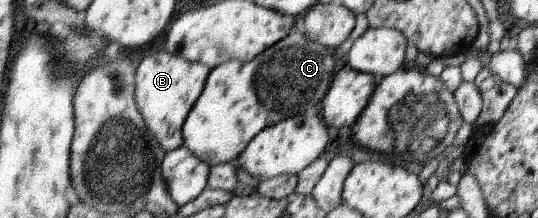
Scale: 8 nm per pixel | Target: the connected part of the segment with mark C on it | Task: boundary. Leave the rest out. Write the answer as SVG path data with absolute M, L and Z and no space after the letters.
M293 29L282 41L268 47L253 60L246 63L230 60L212 68L200 97L182 125L183 145L198 159L211 166L235 162L248 143L265 127L276 125L295 115L313 112L316 105L323 101L335 75L334 61L336 59L330 53L337 57L336 52L317 41L309 40Z

